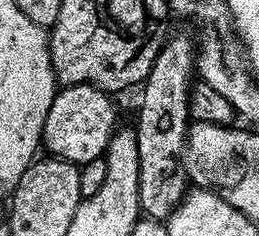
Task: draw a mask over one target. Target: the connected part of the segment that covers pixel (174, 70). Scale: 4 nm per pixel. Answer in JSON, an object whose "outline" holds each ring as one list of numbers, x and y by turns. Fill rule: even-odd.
{"outline":[[177,34,168,39,157,53,151,72,145,77,140,87,141,107,137,110,137,143,139,144,139,200,141,213,146,218,168,219,177,208,187,190,187,175,183,155,185,136,189,132,189,91,195,81,195,42,185,34]]}

